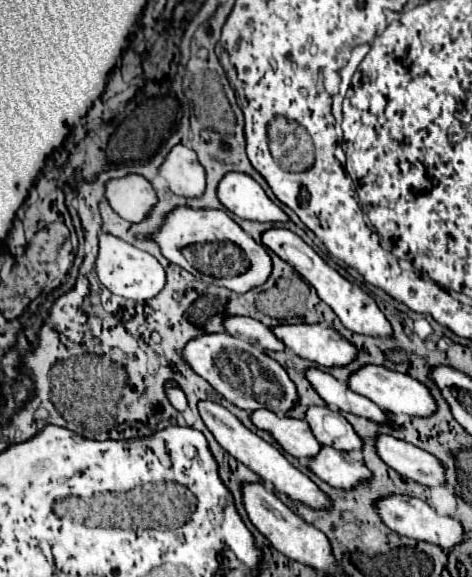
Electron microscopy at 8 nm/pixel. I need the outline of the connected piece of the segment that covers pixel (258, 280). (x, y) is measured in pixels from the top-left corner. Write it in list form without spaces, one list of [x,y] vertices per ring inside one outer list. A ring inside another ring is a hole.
[[[177,205],[165,217],[161,227],[149,235],[161,249],[161,255],[183,267],[205,283],[245,293],[261,285],[271,273],[271,259],[261,243],[255,243],[225,211],[193,209]],[[191,247],[191,251],[183,251]]]

